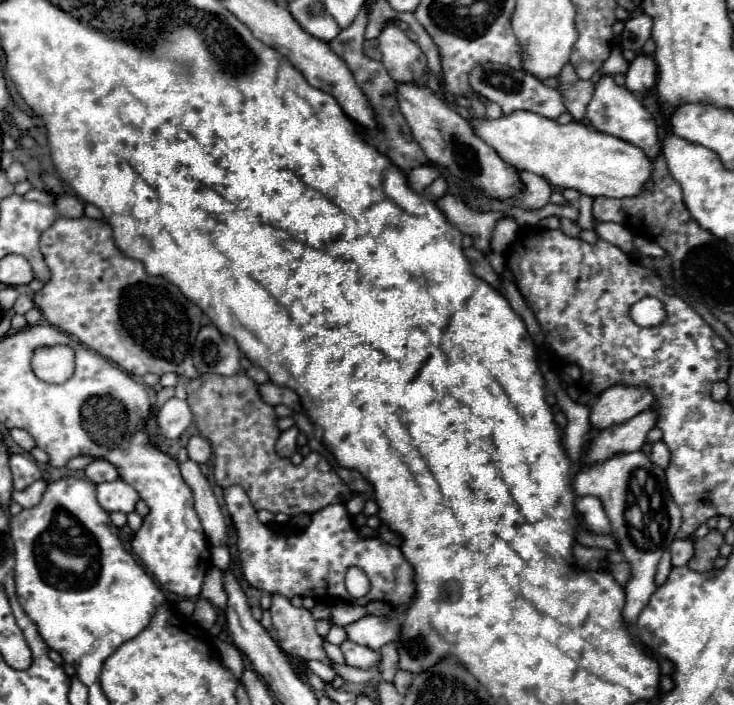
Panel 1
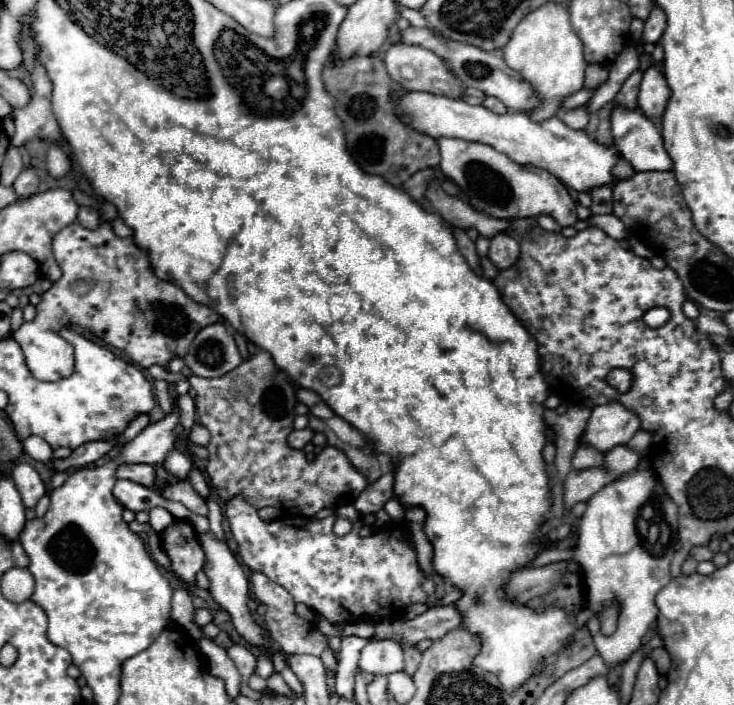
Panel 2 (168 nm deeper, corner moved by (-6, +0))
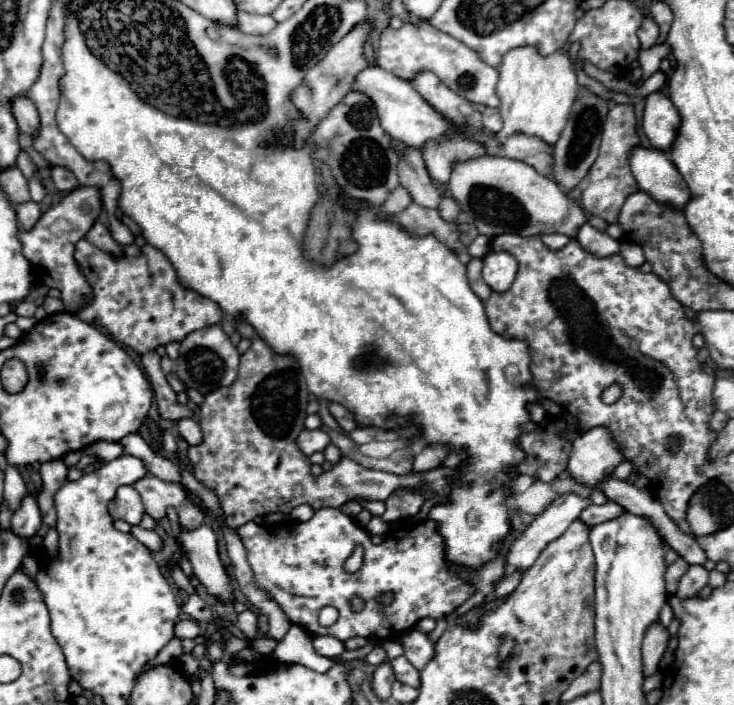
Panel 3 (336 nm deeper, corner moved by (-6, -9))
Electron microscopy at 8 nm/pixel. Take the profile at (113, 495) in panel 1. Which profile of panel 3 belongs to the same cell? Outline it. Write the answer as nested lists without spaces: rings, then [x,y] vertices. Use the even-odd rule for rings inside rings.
[[[124,485],[116,491],[114,501],[110,503],[110,515],[114,519],[124,519],[130,525],[140,523],[140,519],[144,515],[144,503],[132,485]]]

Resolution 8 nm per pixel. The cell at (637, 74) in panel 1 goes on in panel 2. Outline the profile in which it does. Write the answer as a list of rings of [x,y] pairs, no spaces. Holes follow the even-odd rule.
[[[648,68],[640,84],[640,112],[644,112],[648,118],[662,116],[662,112],[666,110],[666,100],[670,100],[670,88],[666,84],[666,78],[656,68]]]

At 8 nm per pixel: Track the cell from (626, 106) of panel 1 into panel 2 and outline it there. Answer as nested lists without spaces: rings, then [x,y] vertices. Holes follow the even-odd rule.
[[[616,106],[612,110],[612,134],[614,134],[614,142],[618,152],[634,166],[636,172],[642,170],[672,170],[672,160],[662,144],[662,134],[656,128],[656,124],[646,118],[644,114],[640,114],[638,110],[626,110],[622,106]]]

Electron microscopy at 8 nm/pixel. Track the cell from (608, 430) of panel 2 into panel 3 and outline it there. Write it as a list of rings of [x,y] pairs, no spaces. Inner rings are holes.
[[[594,427],[586,433],[576,435],[576,439],[572,441],[568,471],[576,481],[594,487],[622,461],[624,455],[614,435],[606,427]]]

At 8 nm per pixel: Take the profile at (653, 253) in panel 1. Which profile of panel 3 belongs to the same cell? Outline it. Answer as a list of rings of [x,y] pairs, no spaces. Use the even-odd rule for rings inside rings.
[[[628,241],[620,243],[620,255],[624,257],[624,261],[628,265],[634,265],[634,267],[640,267],[646,261],[646,257],[642,253],[642,247],[634,245],[634,243],[628,243]]]

